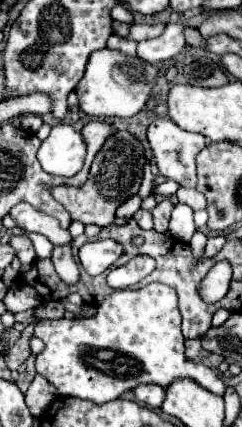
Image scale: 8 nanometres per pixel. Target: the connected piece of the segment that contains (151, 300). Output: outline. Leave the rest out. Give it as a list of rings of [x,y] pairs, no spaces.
[[[149,283],[141,289],[113,291],[103,299],[99,311],[91,319],[53,319],[37,321],[35,337],[45,343],[43,353],[37,355],[37,373],[51,381],[63,397],[87,399],[93,403],[107,403],[121,397],[125,391],[133,391],[139,385],[155,383],[163,389],[169,387],[175,379],[193,379],[206,390],[226,388],[215,372],[204,364],[189,361],[183,353],[183,335],[181,335],[181,313],[177,307],[177,295],[171,287],[163,283]]]

